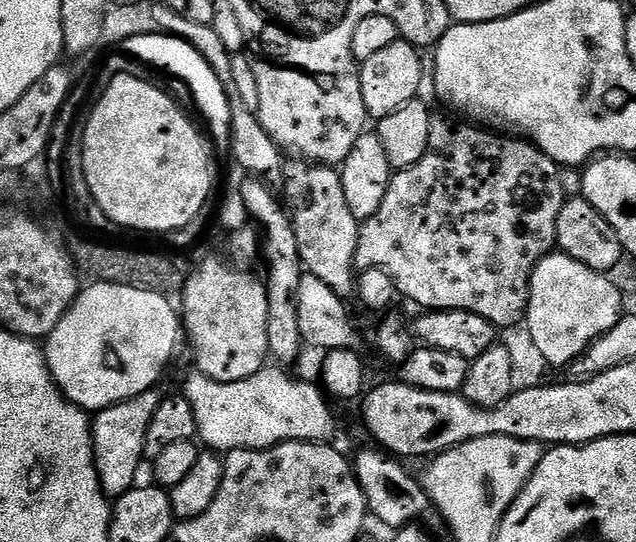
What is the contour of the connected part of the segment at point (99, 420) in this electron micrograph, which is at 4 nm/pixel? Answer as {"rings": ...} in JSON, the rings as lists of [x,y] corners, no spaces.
{"rings":[[[158,391],[142,392],[120,404],[102,408],[94,413],[91,426],[91,441],[95,455],[95,469],[103,491],[108,497],[124,496],[130,488],[136,487],[135,475],[139,472],[139,463],[145,460],[143,447],[147,441],[149,422],[157,414],[161,396]]]}

